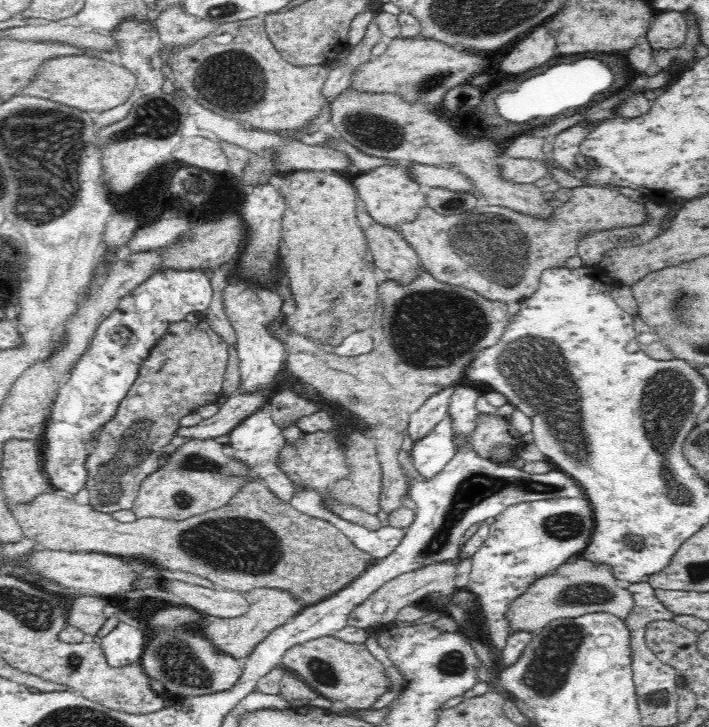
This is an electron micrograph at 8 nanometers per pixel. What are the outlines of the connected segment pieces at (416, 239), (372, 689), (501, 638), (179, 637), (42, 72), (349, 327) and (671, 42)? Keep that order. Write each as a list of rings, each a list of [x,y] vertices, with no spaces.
[[[428,205],[423,206],[413,221],[404,221],[398,224],[397,229],[405,240],[413,247],[419,258],[423,270],[428,271],[436,280],[453,284],[476,291],[484,295],[488,300],[502,301],[503,303],[520,302],[527,299],[537,288],[528,286],[528,282],[520,282],[514,288],[502,286],[496,280],[490,282],[488,278],[482,278],[480,272],[476,272],[472,266],[468,266],[450,246],[448,240],[448,220],[450,216],[441,215]]]
[[[333,635],[314,638],[314,640],[307,640],[306,642],[291,646],[284,653],[280,666],[285,670],[290,670],[298,676],[301,676],[304,682],[315,690],[316,695],[332,701],[339,700],[348,708],[370,709],[376,702],[376,699],[381,697],[389,689],[389,682],[385,675],[384,667],[370,654],[365,643],[346,643]]]
[[[585,497],[520,502],[508,506],[495,517],[495,521],[492,524],[489,524],[488,538],[471,556],[472,570],[468,574],[469,582],[465,588],[477,598],[477,604],[479,604],[479,608],[486,616],[485,624],[492,646],[496,648],[495,654],[499,655],[502,648],[506,646],[508,636],[510,636],[509,622],[505,617],[509,604],[517,596],[520,596],[534,580],[554,572],[558,568],[557,566],[565,563],[570,556],[574,556],[574,554],[582,555],[591,539],[594,526],[593,511]]]
[[[186,605],[169,606],[158,610],[148,625],[152,637],[145,641],[140,658],[146,674],[164,684],[164,688],[178,696],[202,696],[232,688],[244,670],[245,659],[232,658],[226,652],[218,652],[205,638],[201,630],[202,614]]]
[[[68,55],[44,61],[37,75],[22,89],[25,95],[52,100],[87,113],[101,113],[124,104],[136,95],[136,85],[137,78],[124,65],[116,65],[105,58]]]
[[[287,171],[277,180],[286,210],[282,217],[279,267],[284,269],[290,293],[295,296],[295,312],[283,316],[283,325],[319,344],[337,347],[349,333],[371,329],[377,306],[377,284],[372,278],[374,263],[370,261],[368,244],[356,212],[356,187],[338,172]]]
[[[676,11],[657,13],[646,35],[649,45],[655,50],[678,48],[687,36],[685,15]]]

